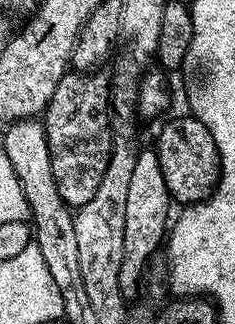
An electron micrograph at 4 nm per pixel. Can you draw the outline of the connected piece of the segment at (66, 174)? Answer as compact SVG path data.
M100 72L64 74L42 115L58 196L62 196L69 208L90 204L94 192L98 192L98 184L102 184L102 176L106 176L114 135L110 125L110 86L102 75Z

